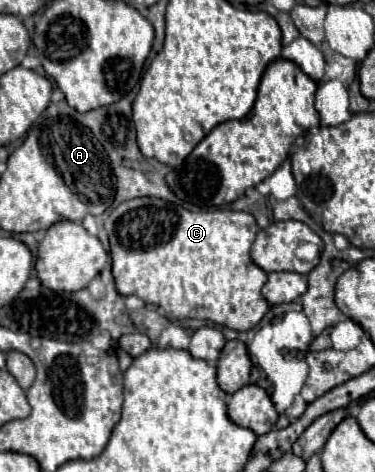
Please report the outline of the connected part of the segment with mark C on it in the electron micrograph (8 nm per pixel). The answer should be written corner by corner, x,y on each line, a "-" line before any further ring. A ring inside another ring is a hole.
140,197
120,203
112,209
106,231
110,235
112,273
120,295
136,295
144,303
156,305
168,321
204,319
236,331
248,331
260,323
268,311
268,301
260,289
266,283
266,271
250,259
250,245
258,233
256,219
244,211
214,209
214,211
186,211
172,207
172,203
152,197

